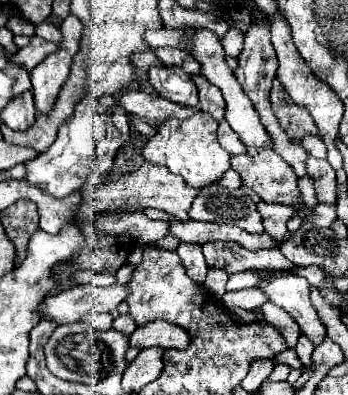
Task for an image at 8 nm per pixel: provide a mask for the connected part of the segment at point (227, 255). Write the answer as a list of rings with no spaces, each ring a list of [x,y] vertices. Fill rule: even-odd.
[[[206,243],[202,247],[204,259],[208,267],[224,269],[226,273],[236,273],[236,271],[246,271],[246,269],[272,269],[272,271],[282,271],[296,267],[292,261],[282,257],[282,253],[276,251],[262,251],[262,253],[250,253],[242,249],[236,243]]]

